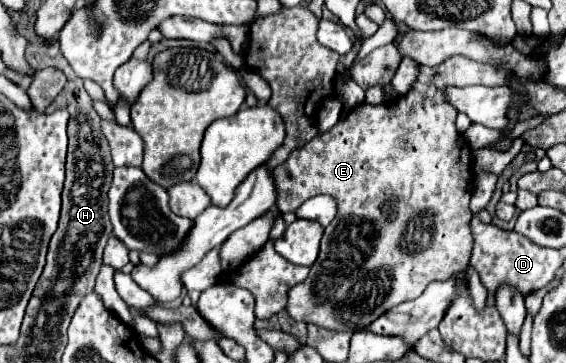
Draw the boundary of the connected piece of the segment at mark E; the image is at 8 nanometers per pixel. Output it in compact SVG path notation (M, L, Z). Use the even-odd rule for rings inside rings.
M451 56L435 68L421 66L407 94L387 104L355 106L345 120L339 120L329 132L315 136L309 144L291 152L291 156L275 168L275 204L283 214L297 210L307 198L317 194L333 194L339 206L337 218L325 228L319 258L311 266L307 280L289 290L287 312L293 320L329 330L355 332L369 326L393 306L421 296L427 284L447 280L469 266L473 248L469 228L473 150L465 144L461 132L457 132L457 110L443 98L443 90L449 84L505 86L507 80L509 76L503 68L475 62L467 56Z

